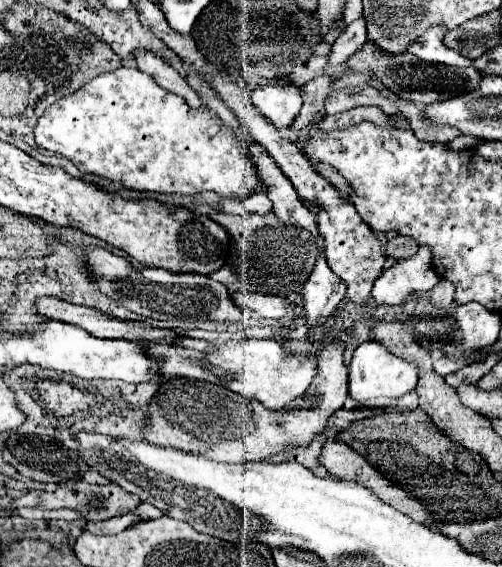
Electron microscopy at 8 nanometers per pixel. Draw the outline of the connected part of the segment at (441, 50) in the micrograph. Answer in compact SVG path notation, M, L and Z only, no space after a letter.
M443 24L429 26L415 42L409 44L409 52L419 56L421 60L433 60L433 62L441 62L441 64L449 64L449 66L461 66L461 68L471 66L471 60L467 60L459 52L443 46L445 32L447 30Z

